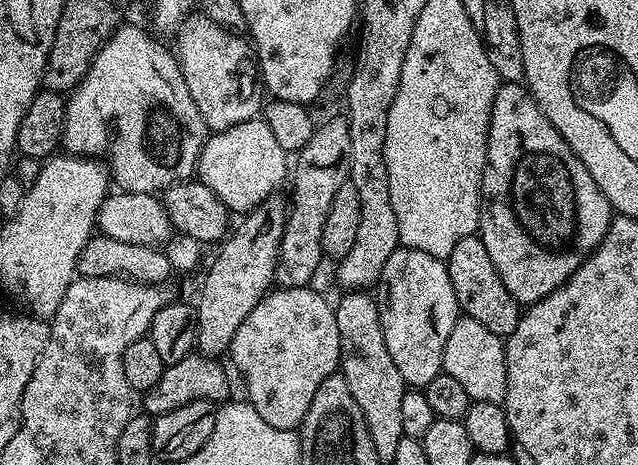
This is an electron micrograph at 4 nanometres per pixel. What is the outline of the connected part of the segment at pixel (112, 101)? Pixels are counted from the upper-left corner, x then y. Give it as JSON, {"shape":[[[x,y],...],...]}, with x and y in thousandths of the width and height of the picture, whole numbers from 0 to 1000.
{"shape":[[[188,54],[182,58],[180,73],[161,95],[158,108],[146,123],[146,131],[139,140],[139,148],[127,176],[119,183],[116,196],[103,206],[105,241],[102,243],[102,260],[99,262],[97,314],[102,318],[103,331],[108,333],[160,338],[171,361],[172,383],[177,387],[179,400],[182,394],[182,404],[187,411],[207,411],[208,415],[240,419],[260,411],[273,394],[295,391],[307,374],[312,357],[312,333],[318,327],[318,310],[324,305],[328,284],[324,262],[315,252],[315,234],[309,234],[309,217],[303,217],[301,204],[296,202],[296,183],[290,183],[290,166],[281,144],[279,125],[270,112],[266,118],[240,77],[229,75],[221,60],[199,56]]]}

